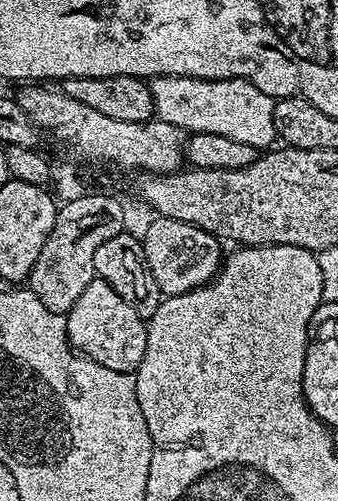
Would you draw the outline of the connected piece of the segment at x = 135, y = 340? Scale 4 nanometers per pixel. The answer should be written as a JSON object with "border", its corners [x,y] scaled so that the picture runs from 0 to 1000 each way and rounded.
{"border":[[[278,555],[269,571],[234,587],[234,603],[210,611],[192,631],[204,683],[243,711],[317,731],[317,739],[402,745],[423,723],[423,699],[435,699],[435,647],[420,639],[317,563]]]}

